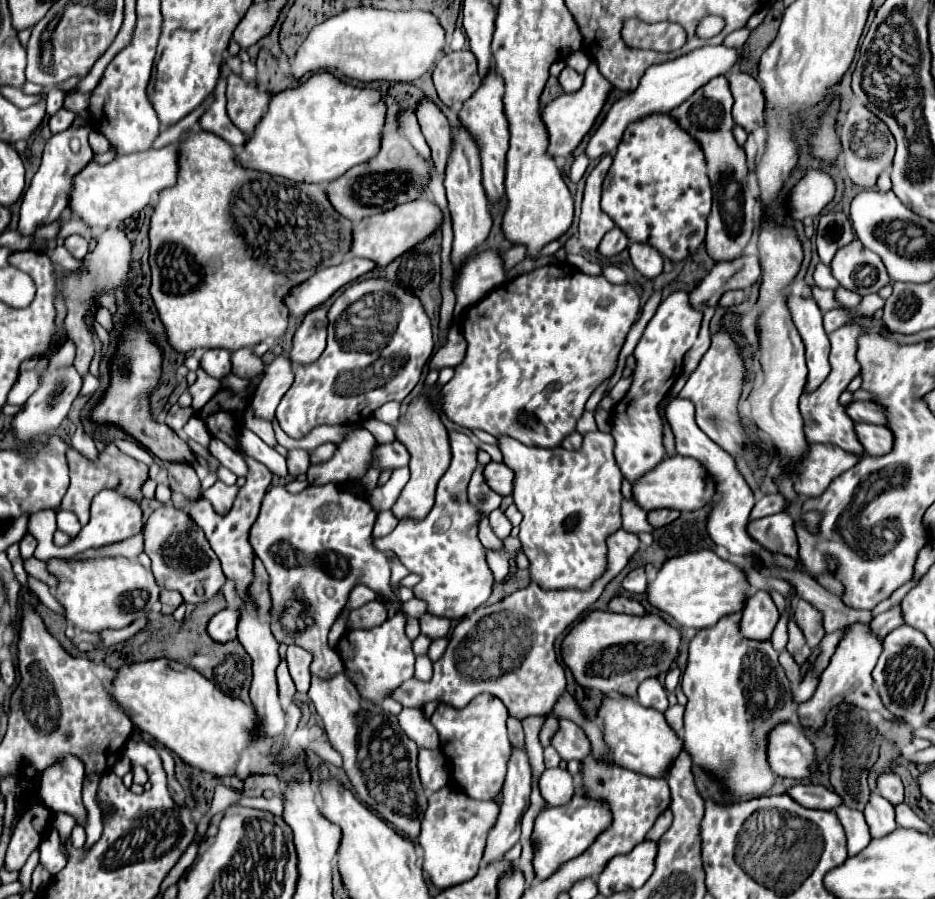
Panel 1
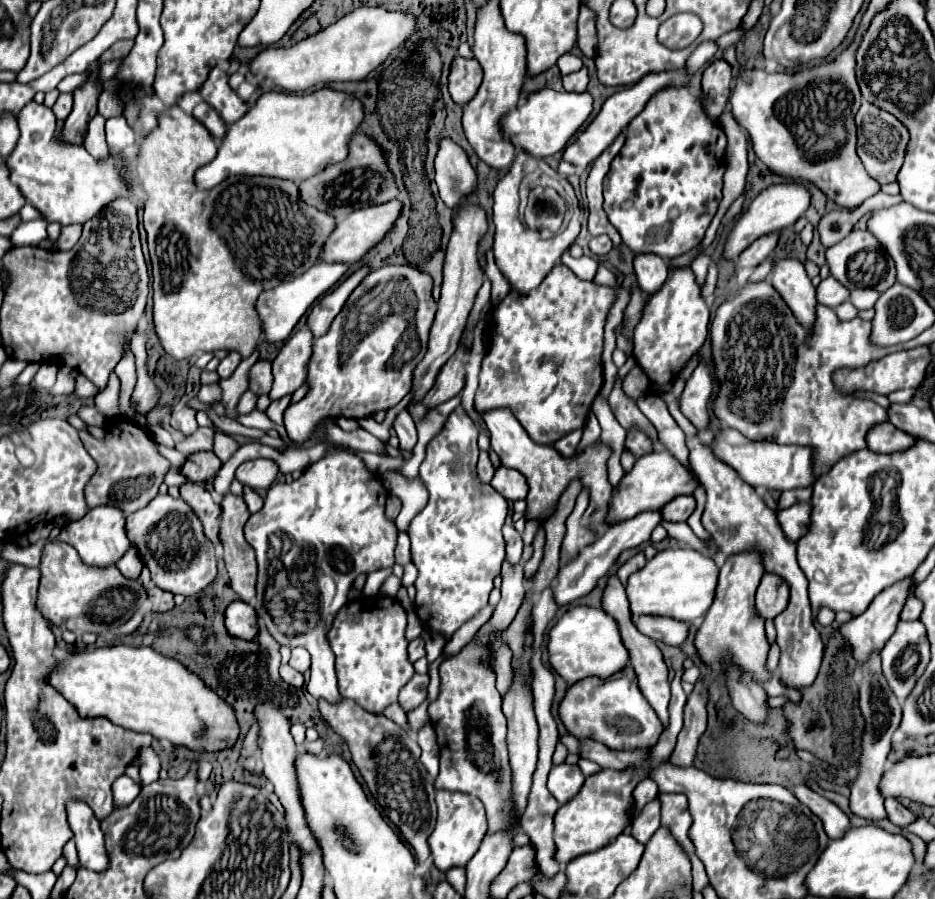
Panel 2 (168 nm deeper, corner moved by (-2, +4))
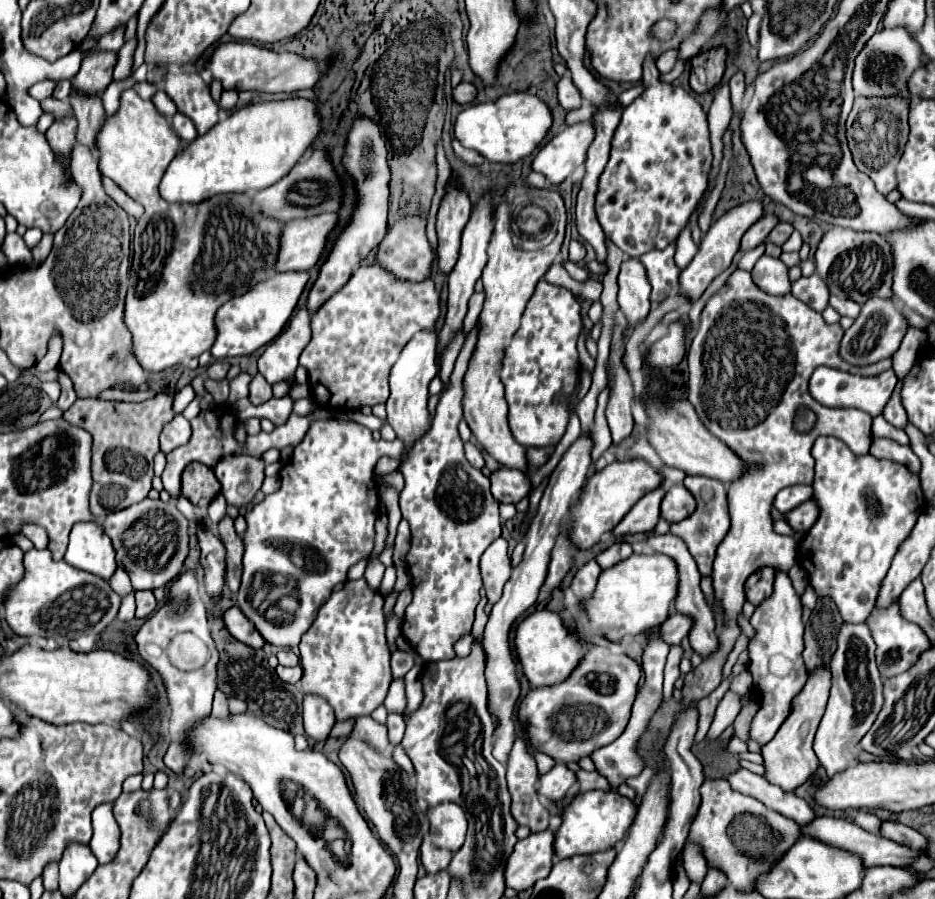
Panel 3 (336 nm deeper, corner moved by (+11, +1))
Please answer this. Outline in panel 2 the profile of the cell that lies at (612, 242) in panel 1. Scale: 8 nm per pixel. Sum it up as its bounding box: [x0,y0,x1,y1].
[590,236,612,256]

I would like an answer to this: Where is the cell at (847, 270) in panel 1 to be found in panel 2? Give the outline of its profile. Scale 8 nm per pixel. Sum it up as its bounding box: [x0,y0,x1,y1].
[826,228,896,292]

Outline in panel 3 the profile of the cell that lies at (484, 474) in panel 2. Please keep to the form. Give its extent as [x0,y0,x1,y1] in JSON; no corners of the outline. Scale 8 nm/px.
[465,441,485,469]

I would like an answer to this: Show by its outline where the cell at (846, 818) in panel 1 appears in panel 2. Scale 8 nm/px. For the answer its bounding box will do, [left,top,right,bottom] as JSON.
[790,784,850,838]

